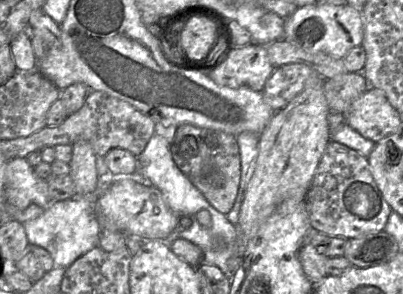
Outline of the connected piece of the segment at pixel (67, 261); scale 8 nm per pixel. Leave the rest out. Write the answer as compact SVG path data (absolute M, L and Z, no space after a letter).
M94 191L52 202L39 217L23 223L29 244L46 249L55 267L68 268L80 256L99 245L100 225L96 218L96 202Z

